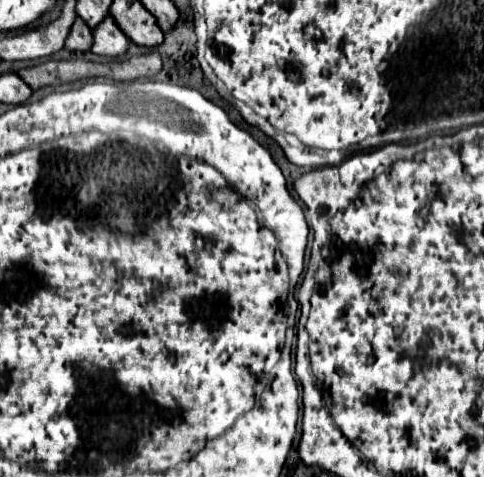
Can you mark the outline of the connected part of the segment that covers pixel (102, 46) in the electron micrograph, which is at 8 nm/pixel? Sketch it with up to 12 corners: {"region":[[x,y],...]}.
{"region":[[113,17],[93,29],[93,49],[101,57],[123,57],[129,39]]}

